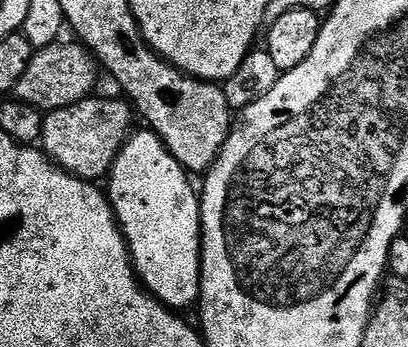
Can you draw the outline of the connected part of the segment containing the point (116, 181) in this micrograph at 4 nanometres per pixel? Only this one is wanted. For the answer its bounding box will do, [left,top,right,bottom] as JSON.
[109,131,203,311]

